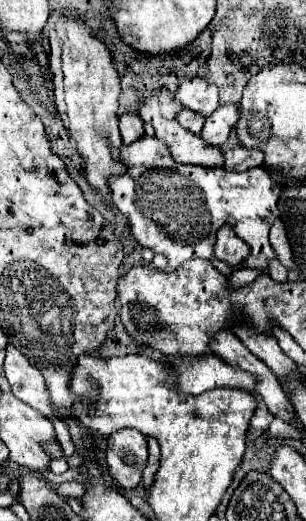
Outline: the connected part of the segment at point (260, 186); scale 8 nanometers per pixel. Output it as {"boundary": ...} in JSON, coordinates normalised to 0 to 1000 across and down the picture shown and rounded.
{"boundary":[[[484,259],[425,278],[392,278],[392,286],[373,286],[373,301],[412,317],[405,336],[359,340],[373,390],[425,420],[444,463],[503,486],[542,489],[562,516],[582,516],[614,497],[654,493],[699,505],[725,528],[752,528],[758,512],[699,497],[699,459],[725,432],[752,432],[765,447],[824,474],[804,512],[869,516],[869,509],[902,497],[876,447],[915,413],[902,390],[922,355],[856,321],[765,332],[725,321],[595,317],[562,305],[542,274]]]}

